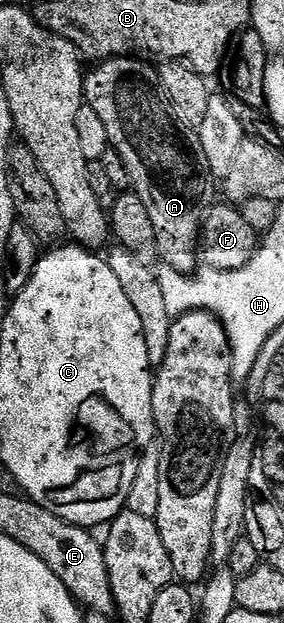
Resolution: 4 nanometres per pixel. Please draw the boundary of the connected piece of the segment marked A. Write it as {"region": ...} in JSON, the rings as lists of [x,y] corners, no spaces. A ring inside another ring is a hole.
{"region":[[[122,55],[94,64],[92,68],[85,73],[84,104],[90,105],[95,115],[103,119],[109,144],[123,159],[123,167],[127,167],[132,192],[137,193],[139,199],[143,199],[143,207],[147,207],[147,216],[155,226],[158,258],[175,271],[192,274],[199,265],[201,227],[207,206],[214,200],[215,184],[209,172],[207,155],[203,155],[200,136],[196,132],[186,131],[175,120],[161,91],[160,72],[148,60]]]}

